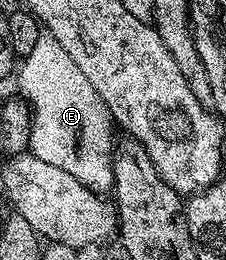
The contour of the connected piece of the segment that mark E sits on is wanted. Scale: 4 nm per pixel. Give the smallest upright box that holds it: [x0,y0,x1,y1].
[17,36,114,192]

